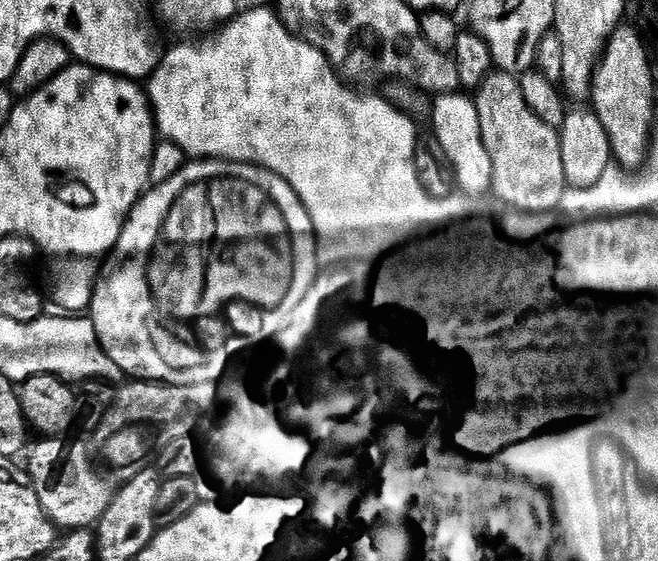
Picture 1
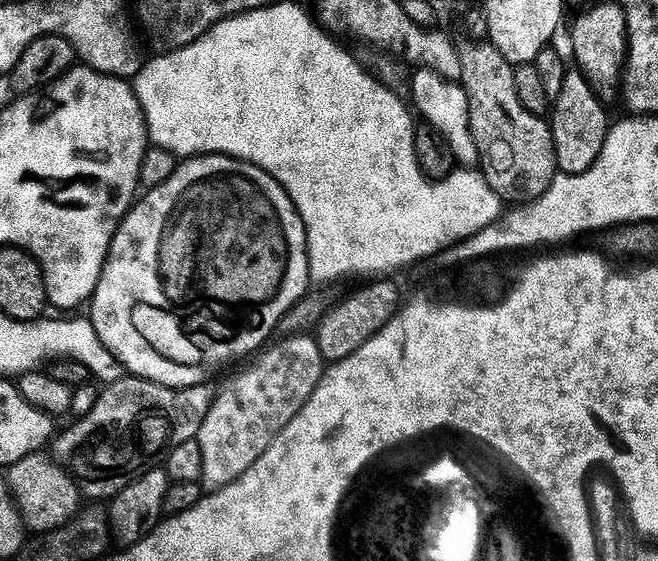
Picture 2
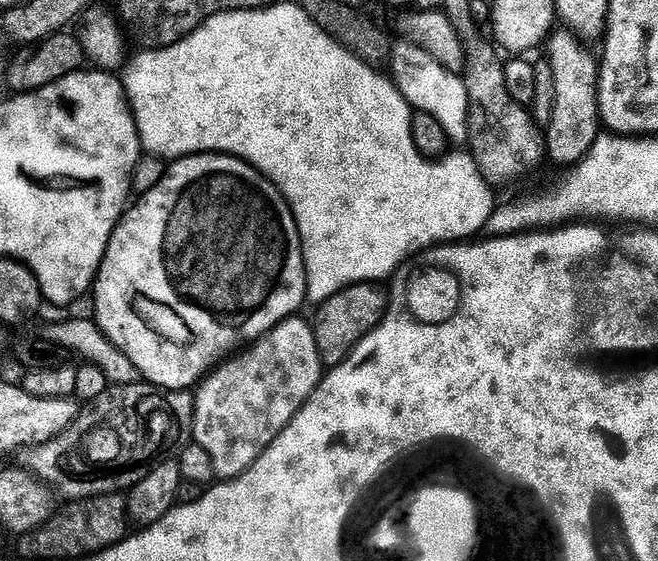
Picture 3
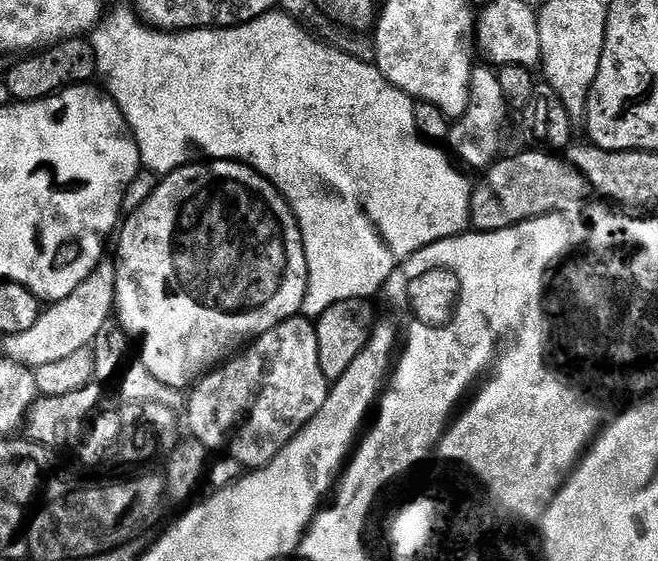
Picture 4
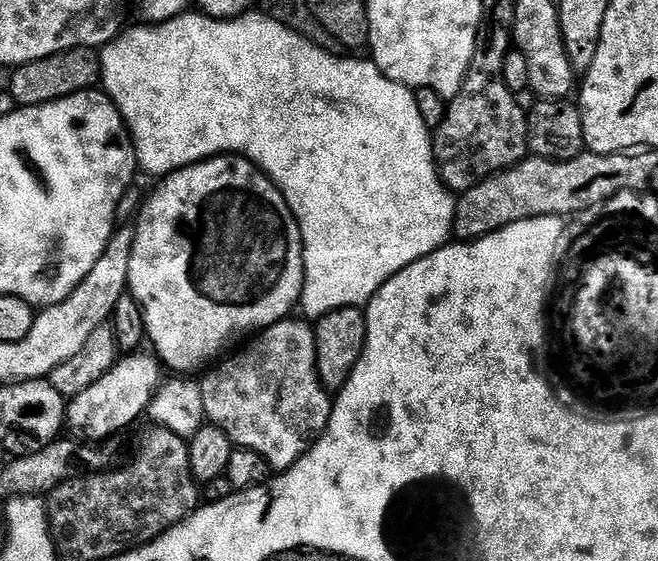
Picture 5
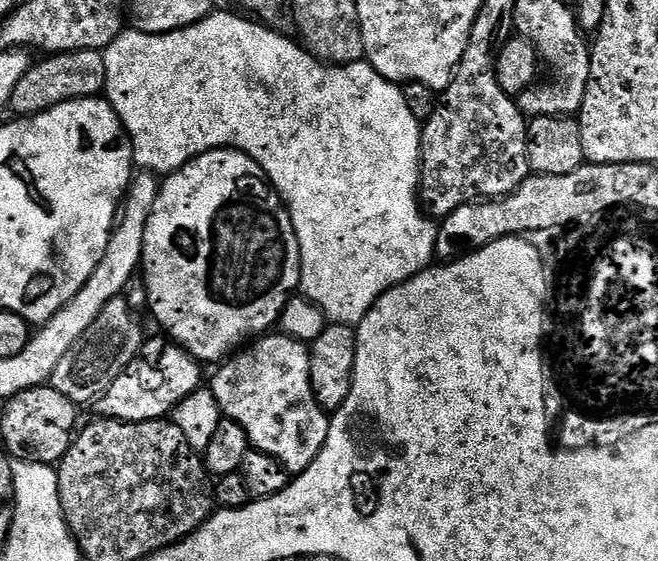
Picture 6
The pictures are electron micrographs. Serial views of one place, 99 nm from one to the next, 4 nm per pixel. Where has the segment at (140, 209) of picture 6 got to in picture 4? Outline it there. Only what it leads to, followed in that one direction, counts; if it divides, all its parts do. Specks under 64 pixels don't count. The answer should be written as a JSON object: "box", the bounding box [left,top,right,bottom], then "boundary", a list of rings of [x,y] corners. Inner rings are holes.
{"box":[27,262,116,370],"boundary":[[[104,262],[83,280],[65,300],[49,303],[28,333],[27,368],[33,370],[69,358],[70,354],[89,347],[102,324],[113,319],[116,303],[116,274],[111,263]]]}

